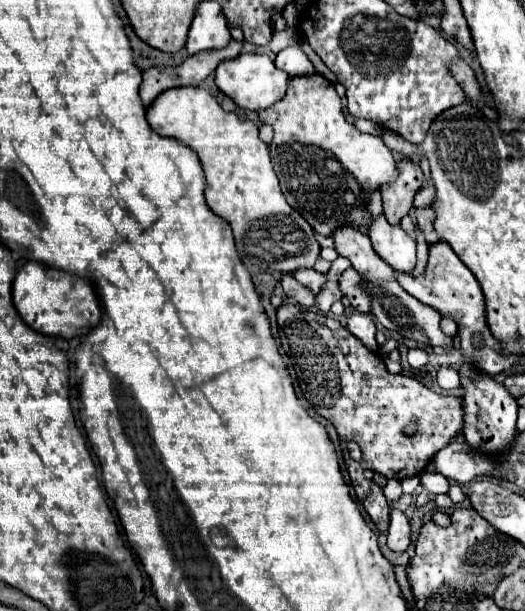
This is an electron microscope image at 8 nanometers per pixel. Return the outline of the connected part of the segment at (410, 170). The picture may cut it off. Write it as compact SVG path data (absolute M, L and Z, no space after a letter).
M404 158L398 164L398 172L400 172L398 180L380 186L380 194L384 202L384 216L392 226L398 226L402 216L410 212L414 194L424 180L420 166L408 158Z

